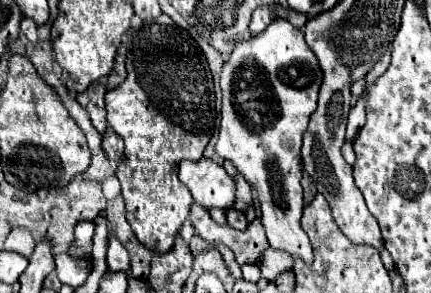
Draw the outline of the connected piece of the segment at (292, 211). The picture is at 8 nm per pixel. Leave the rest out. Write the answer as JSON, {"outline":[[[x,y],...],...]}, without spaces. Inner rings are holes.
{"outline":[[[274,19],[266,31],[248,41],[242,41],[234,47],[230,59],[224,63],[220,75],[222,87],[222,121],[220,121],[220,137],[216,143],[216,153],[222,159],[234,163],[238,173],[256,189],[262,213],[262,225],[268,235],[268,243],[274,249],[282,249],[292,253],[292,257],[302,257],[304,261],[312,259],[310,239],[300,227],[302,219],[302,135],[306,133],[308,119],[316,111],[318,91],[322,83],[322,69],[314,51],[308,47],[304,39],[304,31],[290,25],[286,19]],[[272,177],[278,177],[282,185],[280,199],[274,197]]]}

